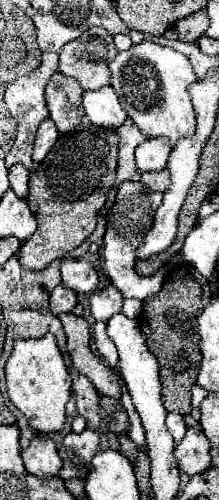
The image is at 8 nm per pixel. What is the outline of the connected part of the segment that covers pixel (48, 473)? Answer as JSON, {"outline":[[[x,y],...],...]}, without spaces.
{"outline":[[[35,436],[29,448],[23,450],[23,464],[29,474],[41,480],[55,478],[61,468],[61,458],[57,454],[55,442],[45,436]]]}

